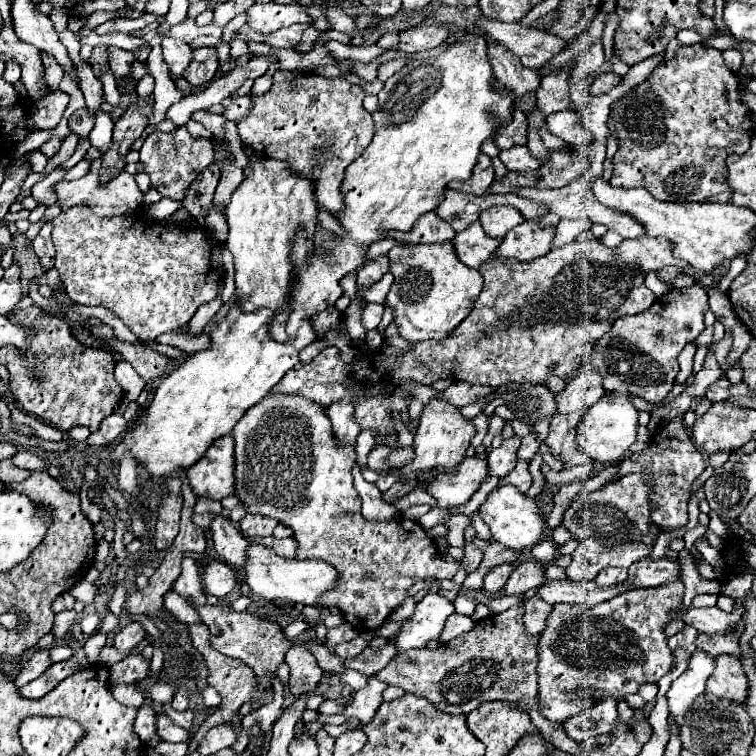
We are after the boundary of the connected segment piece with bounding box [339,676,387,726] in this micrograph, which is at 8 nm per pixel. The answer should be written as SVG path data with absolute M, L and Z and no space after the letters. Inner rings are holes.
M371 676L367 688L363 688L359 692L353 692L351 702L339 714L339 716L343 716L343 722L347 722L347 718L357 718L365 726L373 718L377 708L381 706L381 692L385 688L387 688L385 682L377 680L377 676Z

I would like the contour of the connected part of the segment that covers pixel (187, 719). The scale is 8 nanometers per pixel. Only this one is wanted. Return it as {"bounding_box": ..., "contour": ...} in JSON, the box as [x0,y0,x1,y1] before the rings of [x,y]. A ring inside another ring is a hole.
{"bounding_box":[155,704,195,732],"contour":[[[167,704],[167,706],[157,706],[155,708],[157,712],[165,712],[177,726],[181,726],[181,728],[185,728],[185,730],[189,730],[189,732],[193,732],[193,726],[195,726],[195,722],[193,722],[193,712],[191,710],[185,710],[185,712],[177,712],[177,710],[173,710],[171,708],[171,704]]]}

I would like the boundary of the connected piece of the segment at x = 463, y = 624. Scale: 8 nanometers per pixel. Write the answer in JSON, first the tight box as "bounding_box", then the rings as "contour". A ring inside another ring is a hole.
{"bounding_box":[439,612,475,644],"contour":[[[455,612],[455,614],[451,614],[451,616],[447,618],[445,628],[443,628],[443,632],[441,632],[439,638],[441,638],[441,642],[445,644],[445,642],[461,636],[463,632],[469,632],[473,626],[475,626],[475,622],[473,622],[469,616],[463,616],[463,614],[457,614],[457,612]]]}

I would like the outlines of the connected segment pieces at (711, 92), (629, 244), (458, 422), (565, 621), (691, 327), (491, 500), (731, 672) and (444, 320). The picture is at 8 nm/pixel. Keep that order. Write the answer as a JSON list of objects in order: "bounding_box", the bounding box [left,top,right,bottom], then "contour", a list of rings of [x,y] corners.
[{"bounding_box":[609,42,755,202],"contour":[[[697,42],[697,44],[691,44],[691,46],[681,46],[677,52],[675,52],[675,58],[669,60],[669,62],[661,62],[651,74],[649,78],[635,86],[629,94],[625,94],[619,102],[615,102],[611,106],[611,114],[609,114],[609,132],[611,136],[617,138],[619,142],[619,150],[613,158],[613,176],[611,176],[611,184],[613,186],[623,186],[623,188],[647,188],[657,200],[665,200],[665,202],[729,202],[731,198],[731,190],[727,186],[727,180],[725,180],[725,158],[729,154],[737,154],[737,152],[747,152],[749,150],[749,142],[751,142],[751,136],[755,134],[755,126],[753,126],[753,120],[751,120],[751,112],[747,110],[747,106],[741,102],[741,90],[739,90],[739,76],[727,68],[725,60],[723,60],[723,52],[717,50],[717,48],[711,48],[703,42]]]},{"bounding_box":[613,238,687,272],"contour":[[[635,238],[635,240],[623,240],[615,250],[613,256],[617,256],[617,260],[621,262],[629,262],[629,264],[637,264],[641,266],[641,270],[651,272],[651,270],[659,270],[663,266],[687,266],[687,262],[677,260],[671,252],[671,242],[663,240],[663,238]]]},{"bounding_box":[399,400,475,482],"contour":[[[431,400],[421,418],[419,428],[413,440],[413,460],[407,462],[399,472],[403,474],[403,482],[411,482],[411,474],[423,474],[423,472],[435,472],[439,474],[455,474],[459,462],[465,458],[465,450],[469,448],[469,440],[475,434],[475,428],[471,420],[461,418],[459,410],[443,400]]]},{"bounding_box":[537,580,683,722],"contour":[[[681,580],[649,590],[629,590],[593,608],[555,604],[537,646],[539,714],[563,722],[593,702],[609,696],[619,702],[627,694],[639,692],[647,682],[657,684],[673,664],[665,628],[677,620],[679,600],[683,600]]]},{"bounding_box":[591,284,707,404],"contour":[[[695,284],[691,288],[673,288],[655,300],[649,310],[613,322],[613,328],[595,342],[591,356],[591,366],[603,376],[603,388],[607,392],[625,392],[635,396],[645,396],[647,392],[651,404],[661,404],[673,388],[679,372],[677,356],[685,344],[703,332],[703,316],[707,310],[707,290]]]},{"bounding_box":[479,484,545,552],"contour":[[[511,484],[495,488],[487,496],[487,500],[479,506],[479,512],[481,512],[483,520],[485,520],[485,524],[491,528],[493,540],[501,542],[503,546],[507,546],[507,548],[511,548],[515,552],[531,550],[543,538],[545,520],[543,520],[543,514],[541,514],[541,506],[537,504],[535,498],[529,498],[529,496],[517,492],[517,488],[511,486]]]},{"bounding_box":[705,654,747,702],"contour":[[[721,654],[715,658],[715,670],[707,680],[705,694],[713,694],[731,702],[745,702],[747,680],[741,662],[735,656]]]},{"bounding_box":[387,242,483,342],"contour":[[[453,242],[441,244],[399,244],[387,254],[389,272],[395,276],[387,294],[387,306],[395,308],[399,334],[409,342],[441,340],[461,324],[473,310],[473,304],[483,288],[479,270],[467,268],[455,254]]]}]

